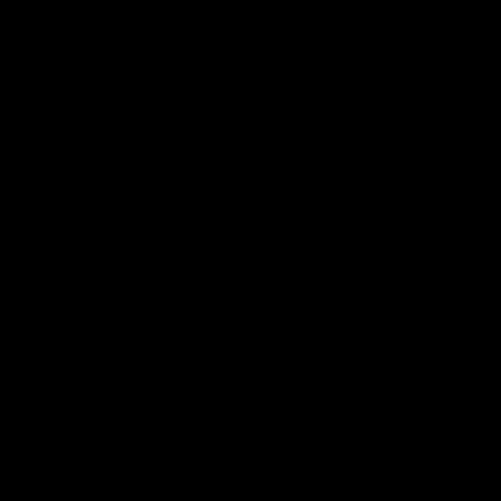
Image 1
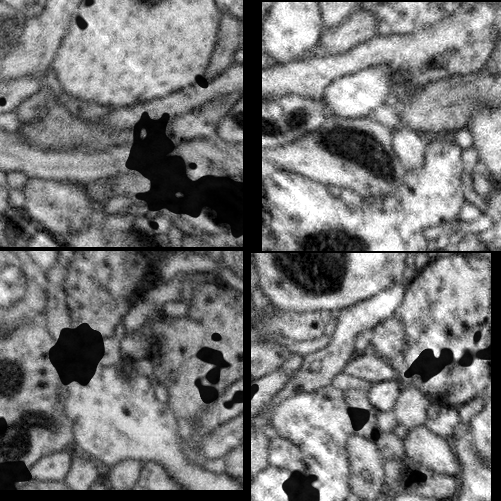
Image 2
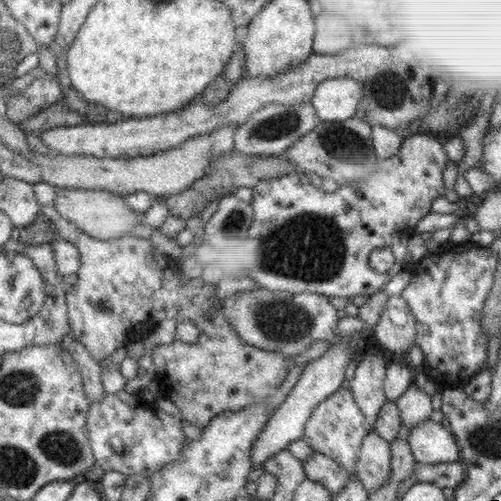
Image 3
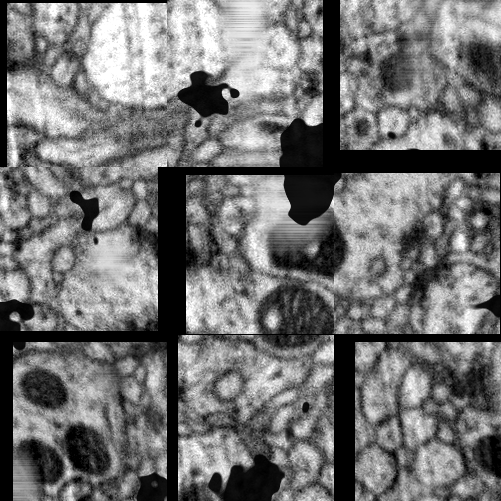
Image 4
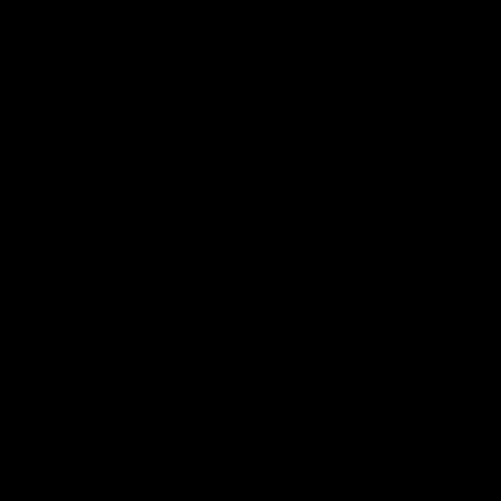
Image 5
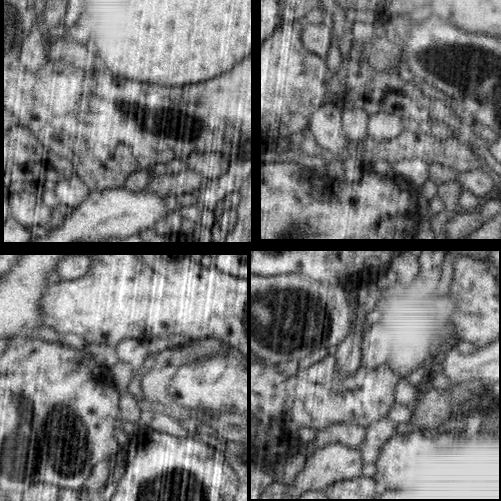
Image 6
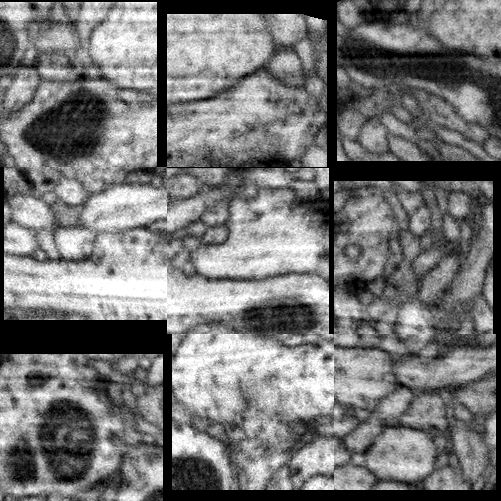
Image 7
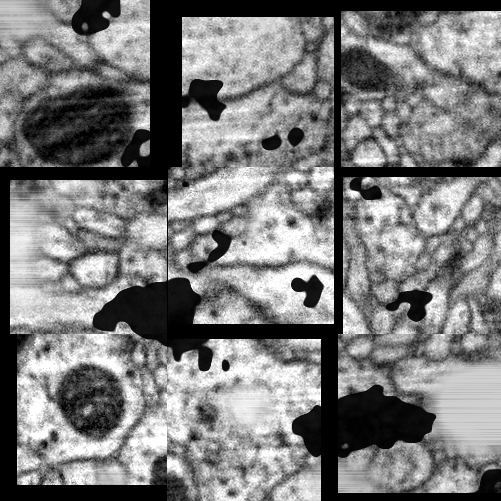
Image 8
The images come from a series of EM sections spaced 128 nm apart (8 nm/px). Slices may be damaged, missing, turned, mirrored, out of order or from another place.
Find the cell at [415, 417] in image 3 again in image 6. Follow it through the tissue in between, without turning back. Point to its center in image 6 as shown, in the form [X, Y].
[383, 431]

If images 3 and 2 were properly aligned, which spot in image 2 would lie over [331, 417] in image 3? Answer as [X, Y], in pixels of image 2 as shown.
[309, 414]

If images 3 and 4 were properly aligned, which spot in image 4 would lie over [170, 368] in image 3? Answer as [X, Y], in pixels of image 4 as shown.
[182, 367]

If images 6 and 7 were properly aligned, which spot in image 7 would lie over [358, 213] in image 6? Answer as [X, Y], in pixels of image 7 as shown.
[342, 238]

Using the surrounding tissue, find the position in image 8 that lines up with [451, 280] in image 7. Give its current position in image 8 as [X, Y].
[465, 274]

